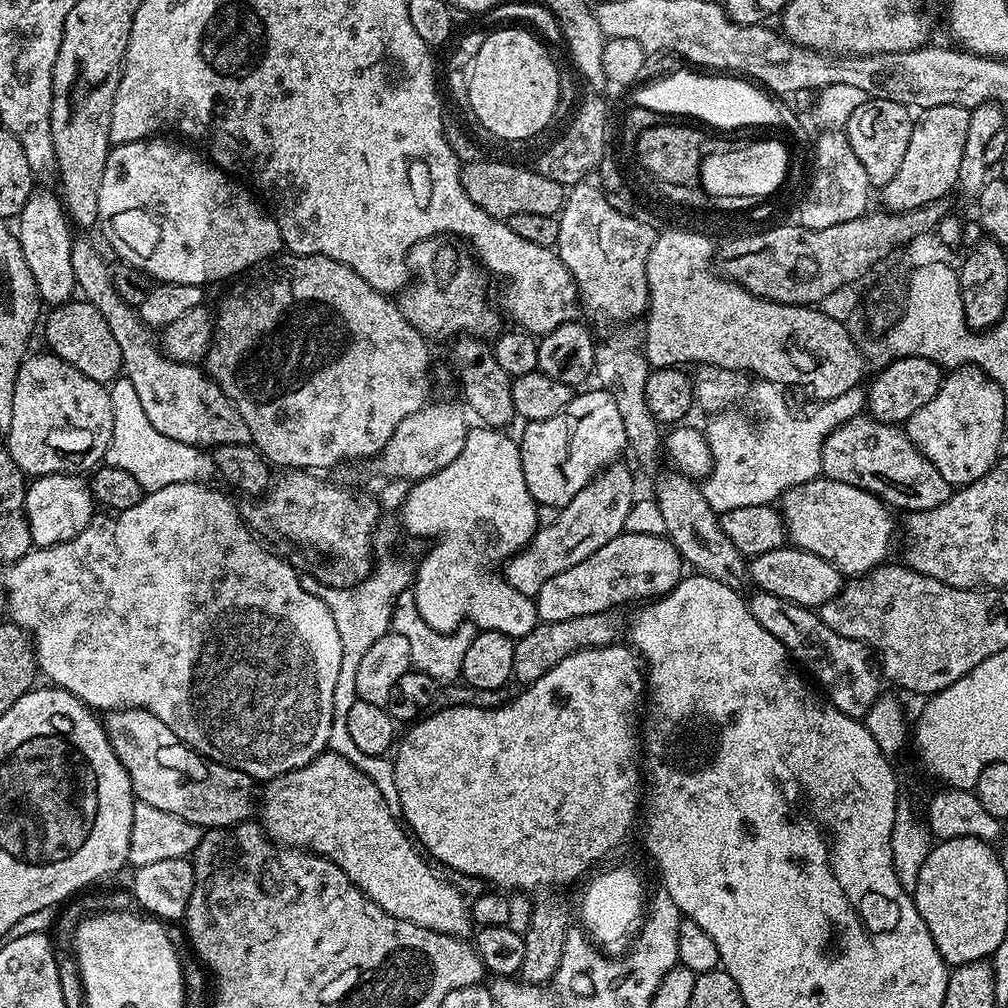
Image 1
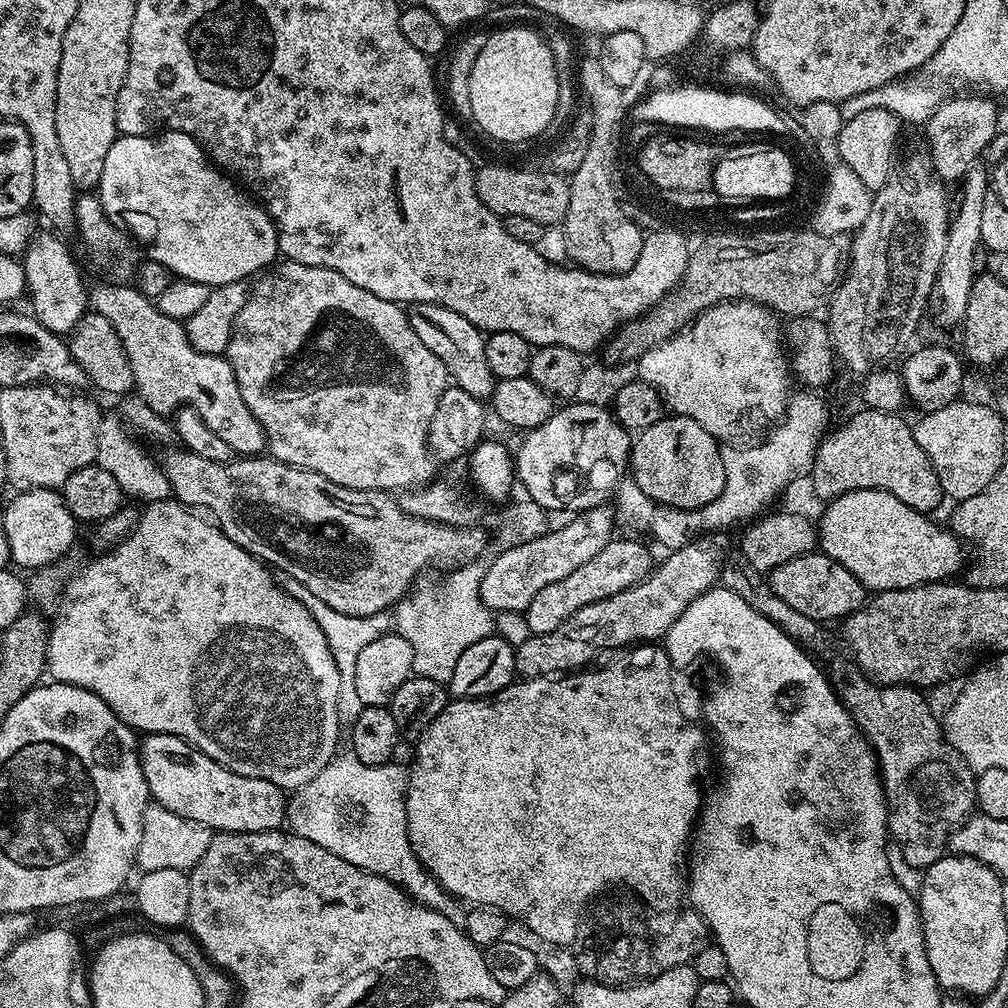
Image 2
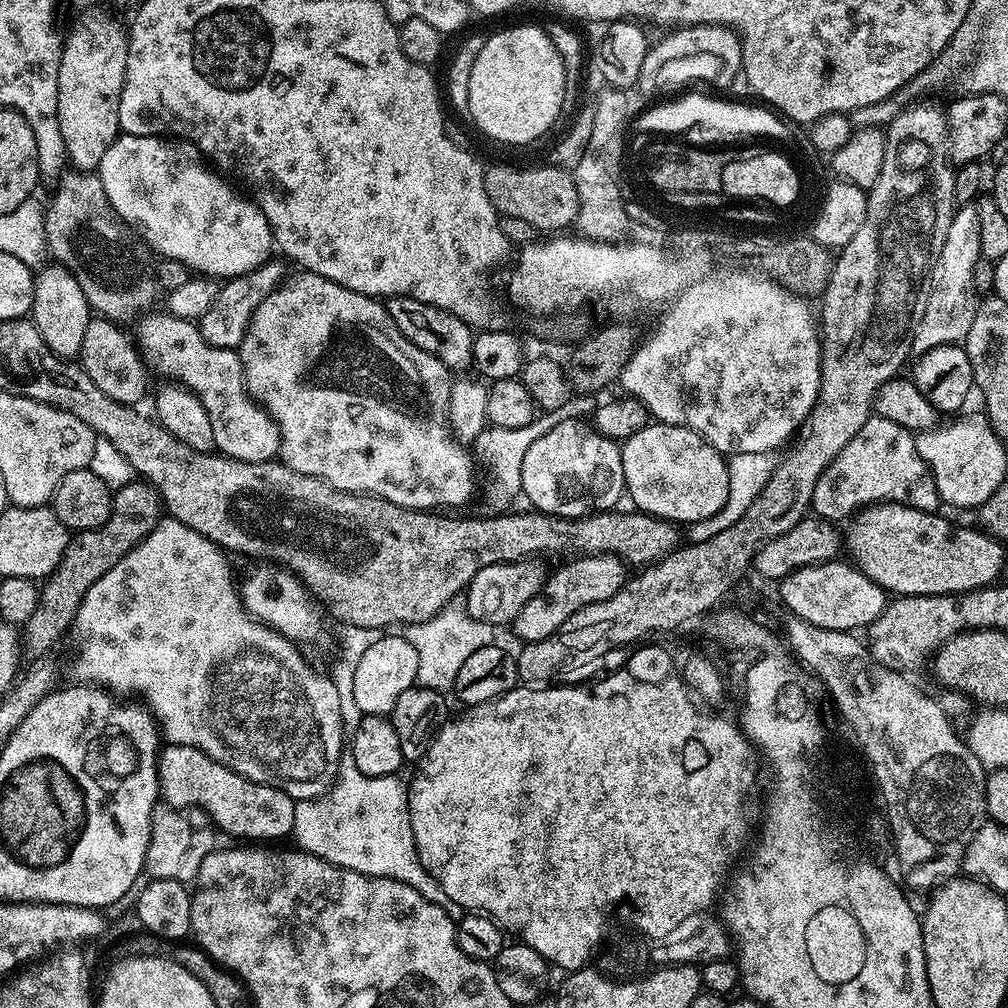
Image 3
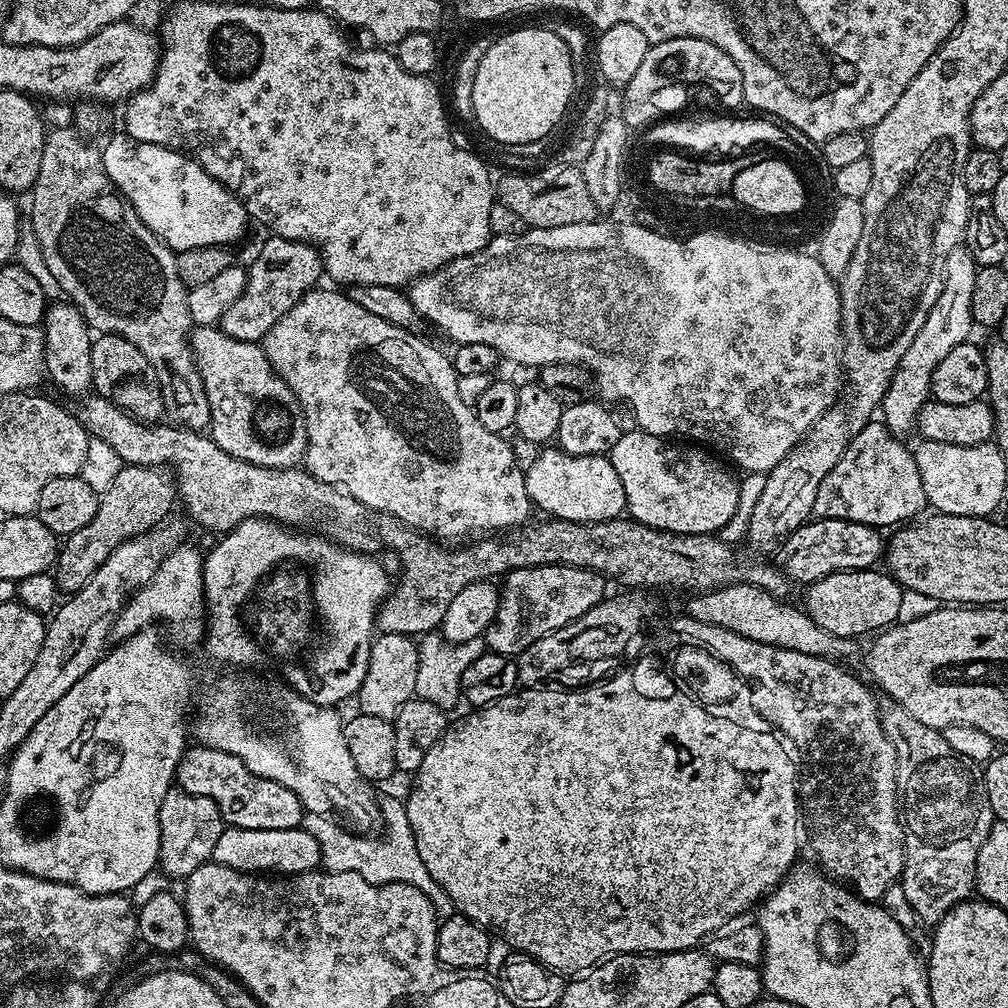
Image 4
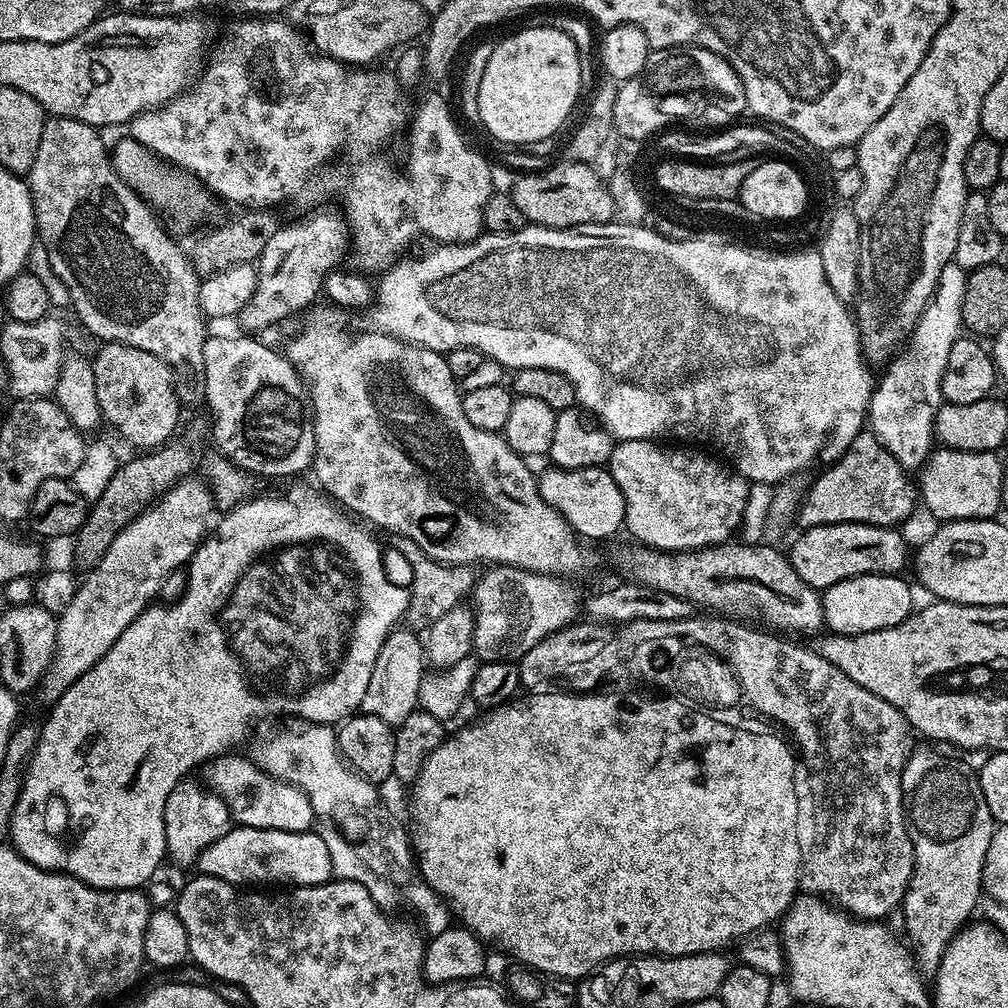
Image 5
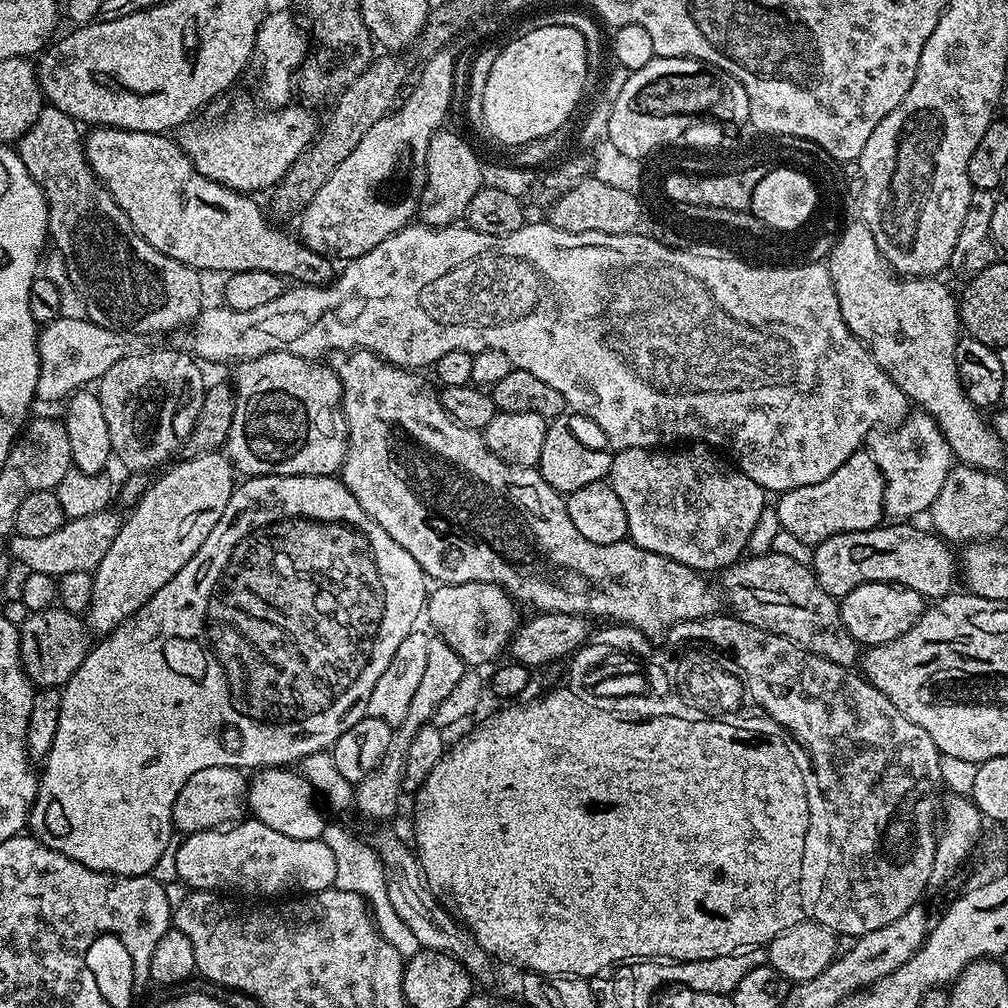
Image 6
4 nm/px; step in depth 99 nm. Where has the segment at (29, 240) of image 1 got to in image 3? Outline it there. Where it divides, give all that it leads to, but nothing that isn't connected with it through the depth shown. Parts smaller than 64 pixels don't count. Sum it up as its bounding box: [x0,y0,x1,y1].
[30,266,90,357]

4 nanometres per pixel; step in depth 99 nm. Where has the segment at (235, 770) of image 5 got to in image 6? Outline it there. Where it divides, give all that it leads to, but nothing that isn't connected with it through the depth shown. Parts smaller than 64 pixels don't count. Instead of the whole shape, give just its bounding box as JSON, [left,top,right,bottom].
[246,766,326,840]

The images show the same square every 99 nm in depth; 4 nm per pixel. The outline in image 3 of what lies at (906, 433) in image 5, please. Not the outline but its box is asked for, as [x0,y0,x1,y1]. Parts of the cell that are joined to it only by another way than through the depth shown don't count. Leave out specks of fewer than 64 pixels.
[913,203,982,358]

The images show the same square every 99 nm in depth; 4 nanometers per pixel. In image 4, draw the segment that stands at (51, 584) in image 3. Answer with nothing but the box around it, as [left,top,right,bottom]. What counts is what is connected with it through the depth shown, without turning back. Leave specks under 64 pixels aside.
[54,464,177,594]

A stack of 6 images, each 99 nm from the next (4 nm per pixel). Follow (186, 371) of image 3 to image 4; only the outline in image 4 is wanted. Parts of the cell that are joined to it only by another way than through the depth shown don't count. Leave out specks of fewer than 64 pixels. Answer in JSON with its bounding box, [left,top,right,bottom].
[190,324,308,467]

